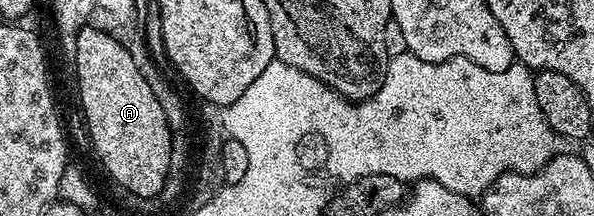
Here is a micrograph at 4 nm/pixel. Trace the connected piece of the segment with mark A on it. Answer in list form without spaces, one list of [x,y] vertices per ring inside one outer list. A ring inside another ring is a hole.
[[[81,30],[73,41],[75,47],[75,80],[79,83],[79,104],[83,107],[83,116],[87,119],[87,132],[91,135],[91,144],[103,163],[103,168],[124,188],[135,196],[155,198],[162,188],[169,184],[167,171],[171,168],[171,141],[173,135],[157,102],[157,94],[147,90],[143,76],[131,64],[131,56],[123,52],[123,47],[99,32]]]

